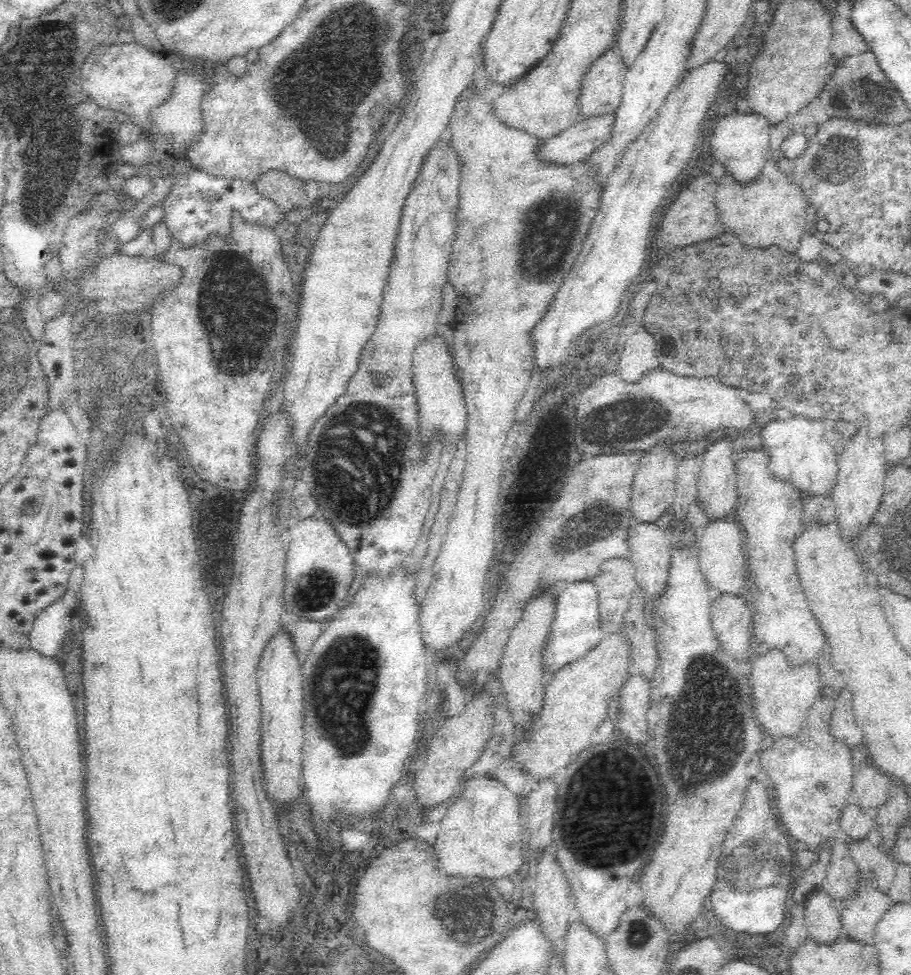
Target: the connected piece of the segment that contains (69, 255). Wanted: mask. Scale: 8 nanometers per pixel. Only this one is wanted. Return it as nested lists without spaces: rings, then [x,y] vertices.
[[[108,190],[97,198],[95,209],[87,215],[76,215],[69,223],[61,246],[63,274],[80,274],[80,268],[88,264],[90,258],[98,254],[100,244],[97,235],[105,226],[110,212],[123,209],[122,198]]]

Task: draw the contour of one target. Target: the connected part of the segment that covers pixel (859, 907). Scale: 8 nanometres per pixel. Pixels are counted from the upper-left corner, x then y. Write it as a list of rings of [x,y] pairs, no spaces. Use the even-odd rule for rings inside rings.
[[[862,878],[857,899],[839,904],[838,911],[843,928],[839,932],[840,939],[874,945],[874,926],[880,920],[880,914],[884,914],[886,906],[890,905],[888,895],[876,891],[868,879]]]

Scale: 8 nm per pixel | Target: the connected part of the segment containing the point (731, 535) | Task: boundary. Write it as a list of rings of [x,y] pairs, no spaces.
[[[710,522],[704,536],[699,538],[698,561],[701,574],[710,588],[722,592],[722,595],[741,596],[744,590],[744,560],[740,528],[734,522]]]

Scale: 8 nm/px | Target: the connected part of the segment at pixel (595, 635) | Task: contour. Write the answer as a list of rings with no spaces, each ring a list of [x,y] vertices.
[[[576,582],[568,584],[566,590],[562,590],[556,596],[554,610],[552,610],[551,622],[548,626],[548,634],[544,647],[540,652],[540,664],[546,672],[546,678],[558,672],[562,666],[582,658],[604,634],[600,632],[598,622],[598,598],[596,598],[596,586],[592,582]]]

